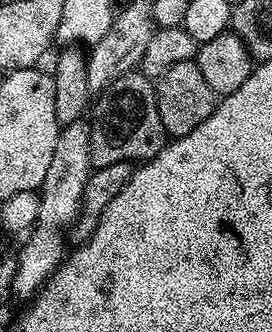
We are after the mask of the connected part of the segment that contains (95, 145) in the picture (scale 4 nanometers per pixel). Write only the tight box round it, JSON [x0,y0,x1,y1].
[91,71,169,168]

